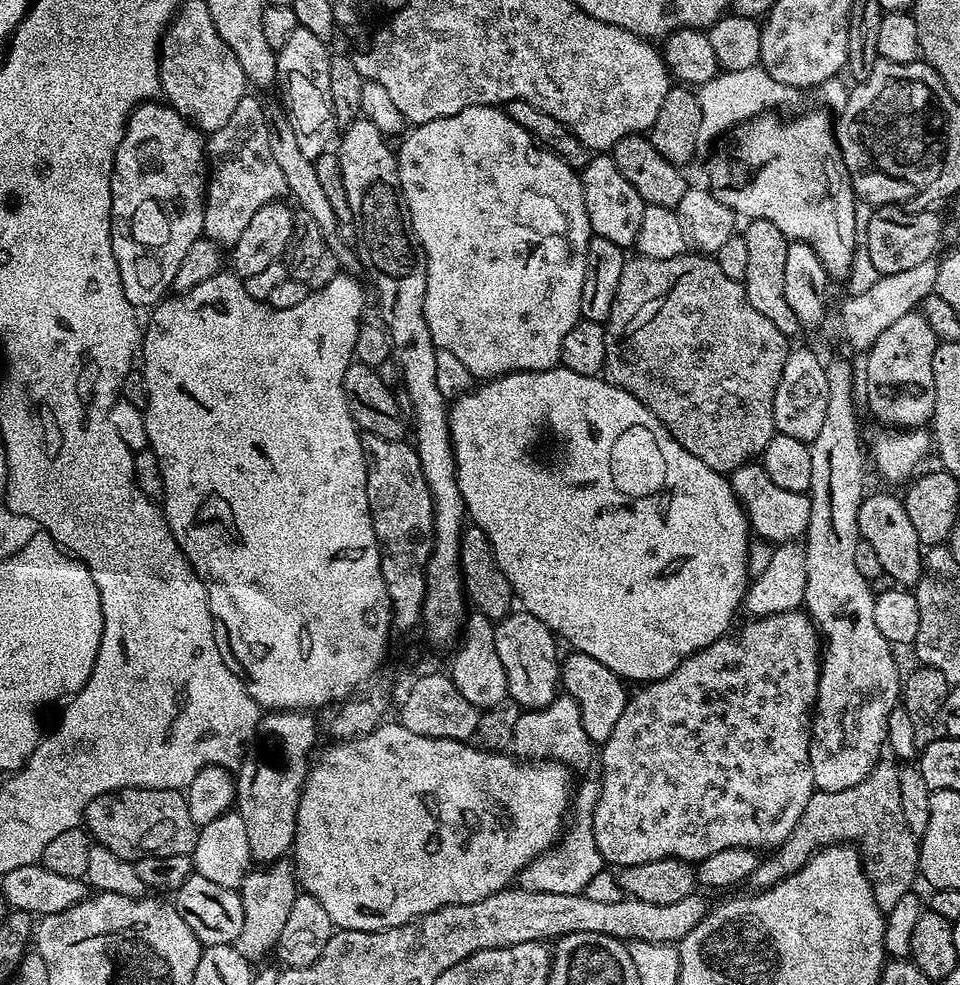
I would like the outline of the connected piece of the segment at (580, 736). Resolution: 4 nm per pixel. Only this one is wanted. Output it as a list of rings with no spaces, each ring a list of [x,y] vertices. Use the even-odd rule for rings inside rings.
[[[567,694],[557,695],[544,708],[521,711],[517,725],[514,726],[510,748],[517,757],[528,762],[559,762],[569,769],[588,768],[591,764],[593,767],[594,764],[593,742],[586,730],[582,730],[578,706]]]

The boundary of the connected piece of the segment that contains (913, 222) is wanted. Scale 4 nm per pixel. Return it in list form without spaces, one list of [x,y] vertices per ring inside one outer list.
[[[880,206],[868,220],[868,229],[863,229],[862,244],[866,249],[870,262],[874,262],[874,270],[880,276],[899,274],[902,270],[911,270],[922,262],[933,259],[937,254],[936,247],[940,244],[940,220],[932,210],[911,210],[904,206]]]

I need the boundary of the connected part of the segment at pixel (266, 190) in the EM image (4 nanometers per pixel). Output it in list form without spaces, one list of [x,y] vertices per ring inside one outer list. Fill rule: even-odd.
[[[245,94],[242,102],[238,102],[238,110],[230,114],[230,122],[226,122],[226,126],[207,137],[206,156],[211,164],[210,175],[206,180],[203,235],[217,245],[231,246],[238,238],[242,238],[242,230],[246,230],[250,218],[254,218],[254,214],[258,214],[262,206],[279,201],[283,197],[280,195],[288,192],[282,166],[278,166],[274,153],[270,150],[270,134],[264,117],[264,104],[256,101],[252,94]]]

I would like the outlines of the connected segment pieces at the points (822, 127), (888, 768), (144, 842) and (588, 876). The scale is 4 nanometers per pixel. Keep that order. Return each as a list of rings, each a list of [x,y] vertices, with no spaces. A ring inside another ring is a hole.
[[[808,112],[805,116],[794,117],[793,120],[779,120],[778,117],[772,115],[776,114],[757,115],[735,126],[734,131],[731,133],[731,136],[733,135],[732,145],[728,148],[728,165],[723,168],[722,165],[716,164],[712,168],[711,194],[714,198],[721,200],[730,211],[736,213],[737,217],[774,222],[774,226],[778,226],[778,230],[782,230],[782,234],[788,237],[789,241],[801,240],[803,244],[809,244],[814,250],[814,254],[818,254],[818,258],[822,262],[828,277],[833,281],[843,281],[852,272],[852,263],[858,251],[858,228],[856,232],[856,204],[858,205],[858,197],[854,189],[852,189],[852,179],[840,149],[838,132],[834,127],[833,117],[831,120],[824,112]]]
[[[881,758],[876,761],[872,773],[858,786],[850,786],[850,790],[838,790],[837,792],[813,791],[810,802],[806,802],[806,810],[802,810],[802,818],[790,830],[790,834],[777,848],[761,859],[760,864],[754,870],[750,881],[751,887],[756,890],[767,890],[782,882],[785,876],[802,870],[802,866],[808,864],[811,856],[816,855],[822,848],[833,846],[855,846],[864,866],[864,873],[874,894],[874,902],[880,911],[887,914],[891,908],[910,891],[913,891],[912,883],[918,880],[918,869],[920,867],[920,849],[918,847],[918,836],[911,832],[902,814],[902,805],[899,801],[898,776],[900,768],[892,765],[893,761]]]
[[[122,788],[94,798],[84,812],[86,831],[99,847],[109,848],[118,858],[136,861],[143,856],[189,855],[196,845],[198,826],[190,818],[183,791],[174,788]]]
[[[588,774],[580,789],[575,789],[570,800],[570,817],[572,825],[567,825],[562,839],[555,846],[549,848],[546,854],[536,857],[518,873],[519,887],[531,892],[545,892],[546,894],[570,894],[580,892],[592,880],[592,867],[598,864],[600,851],[594,842],[592,829],[592,815],[600,797],[600,777]]]

